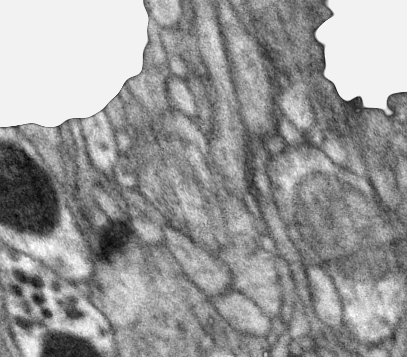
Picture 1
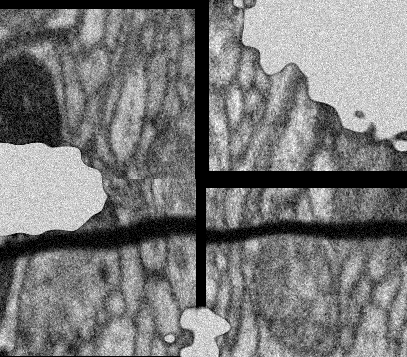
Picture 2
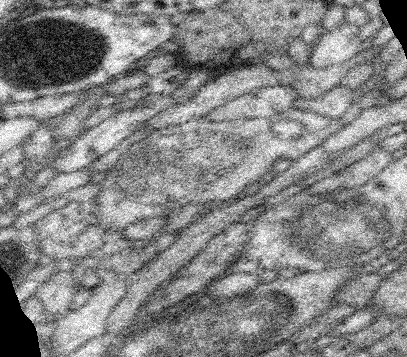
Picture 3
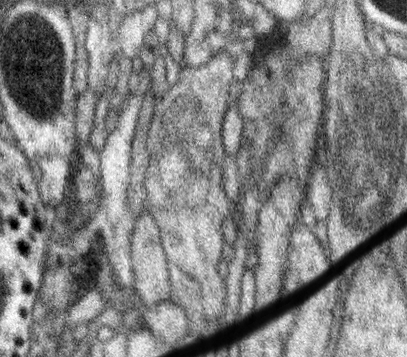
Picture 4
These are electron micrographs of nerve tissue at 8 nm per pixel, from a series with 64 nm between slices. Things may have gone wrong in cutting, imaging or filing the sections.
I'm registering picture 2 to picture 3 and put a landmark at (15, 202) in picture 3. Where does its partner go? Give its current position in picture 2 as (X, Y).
(156, 21)

